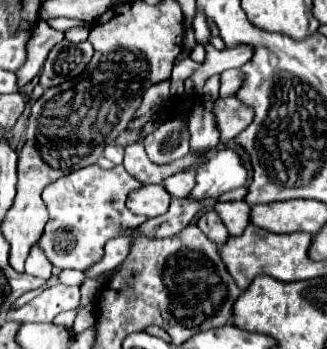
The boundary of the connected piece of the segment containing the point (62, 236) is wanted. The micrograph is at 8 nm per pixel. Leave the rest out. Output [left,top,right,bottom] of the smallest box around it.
[39,165,147,271]

